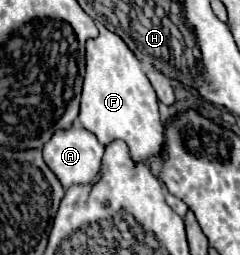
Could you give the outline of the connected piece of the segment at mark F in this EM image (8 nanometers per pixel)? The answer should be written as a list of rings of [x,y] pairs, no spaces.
[[[96,22],[96,26],[98,36],[88,38],[86,42],[86,74],[78,122],[86,130],[92,130],[104,146],[112,140],[124,140],[130,148],[132,160],[144,162],[148,156],[158,154],[164,142],[164,126],[158,112],[156,92],[142,70],[140,60],[126,42],[104,24]]]

